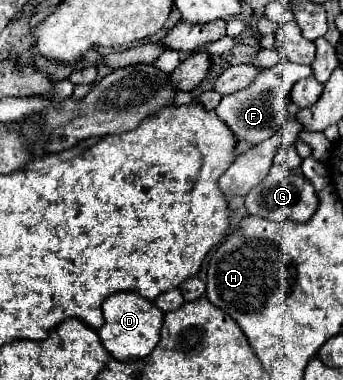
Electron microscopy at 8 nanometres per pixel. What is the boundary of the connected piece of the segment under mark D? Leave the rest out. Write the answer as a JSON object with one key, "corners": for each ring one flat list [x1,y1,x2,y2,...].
{"corners":[[122,291,122,293,110,295,102,303,102,311,104,311,106,323,98,329,98,335,114,359,118,359,118,361,142,361,158,345,164,313,160,313,160,309,156,309,156,305,152,301,140,297,134,291]]}

